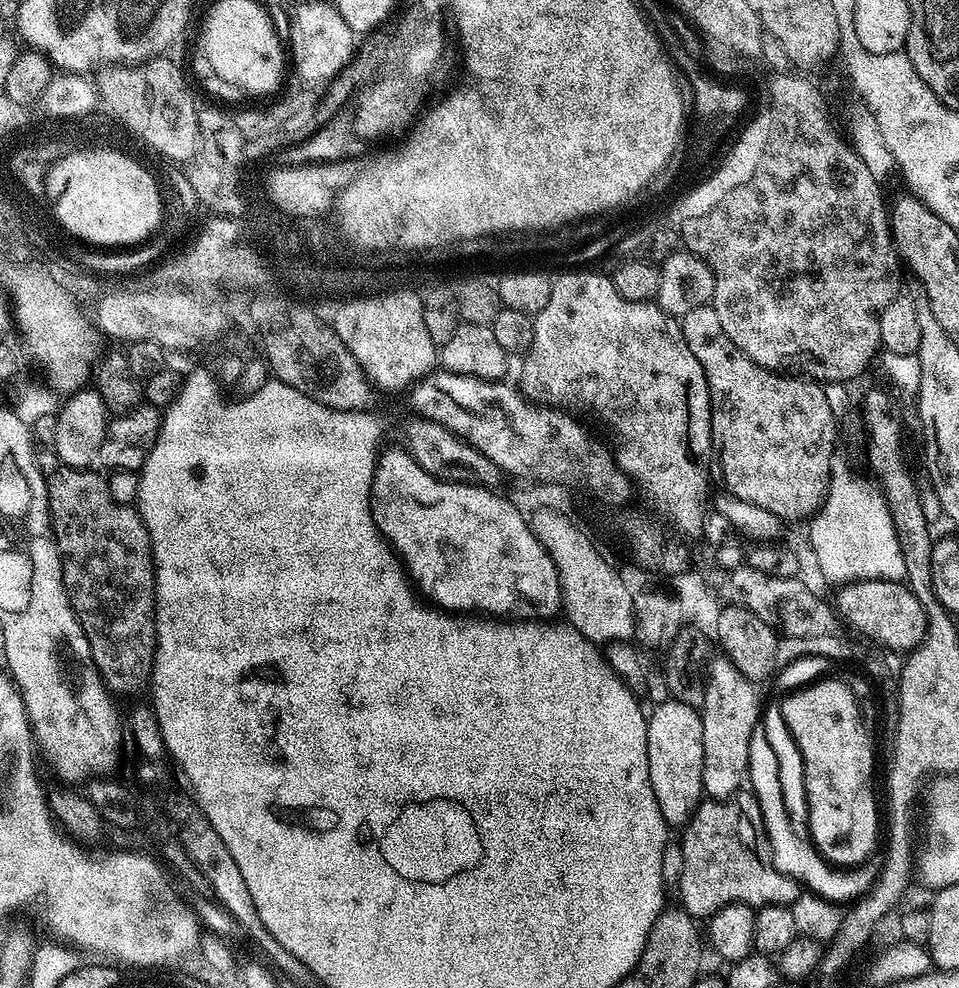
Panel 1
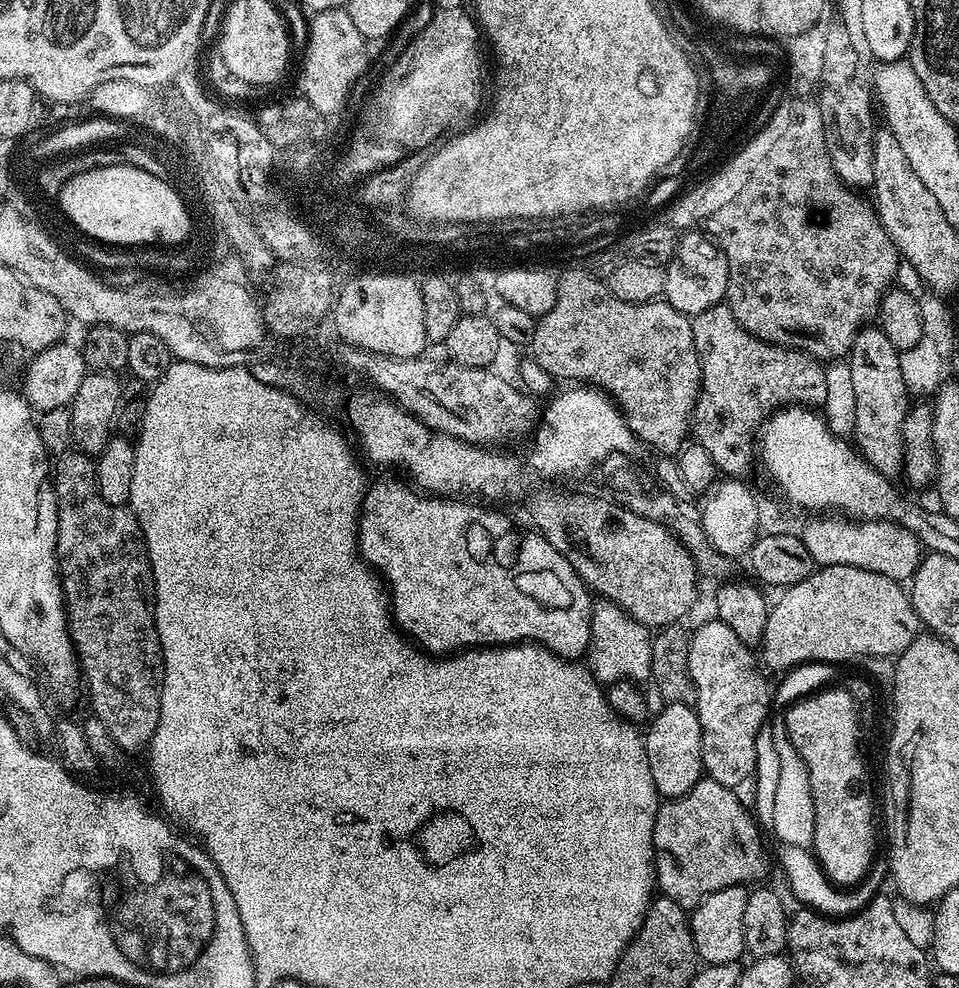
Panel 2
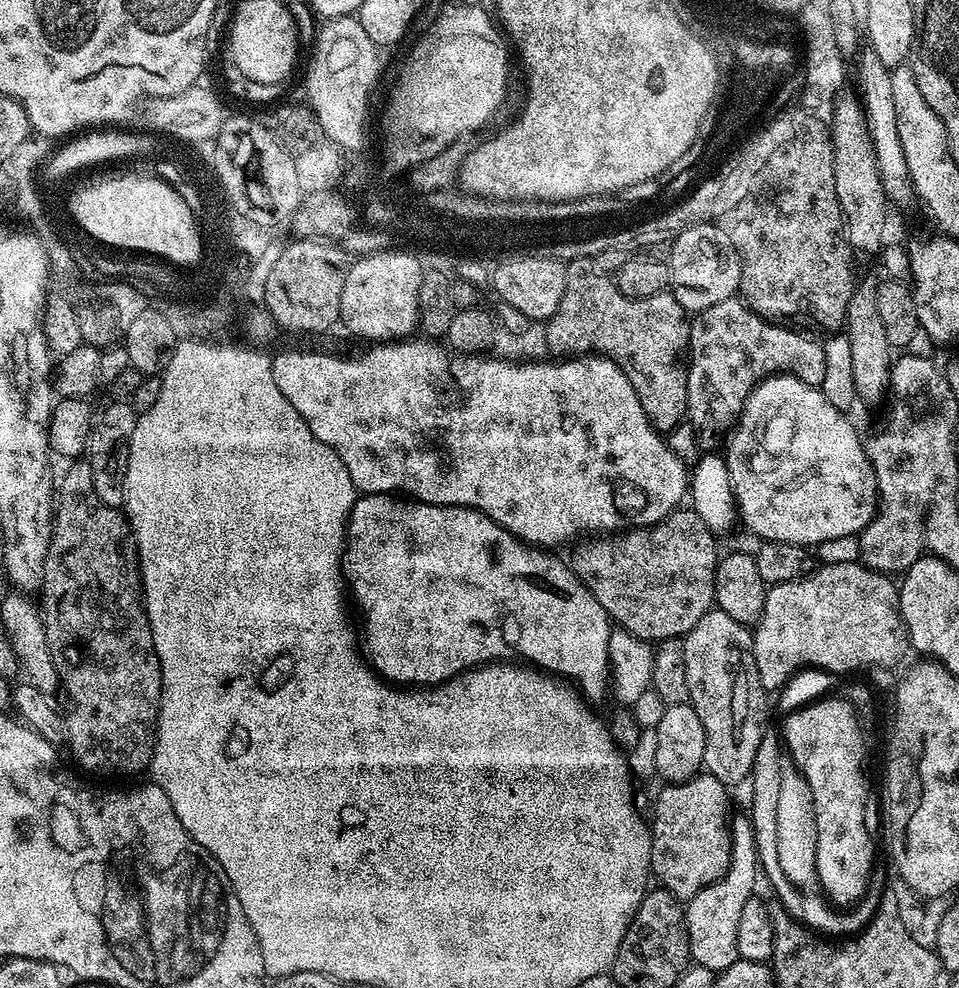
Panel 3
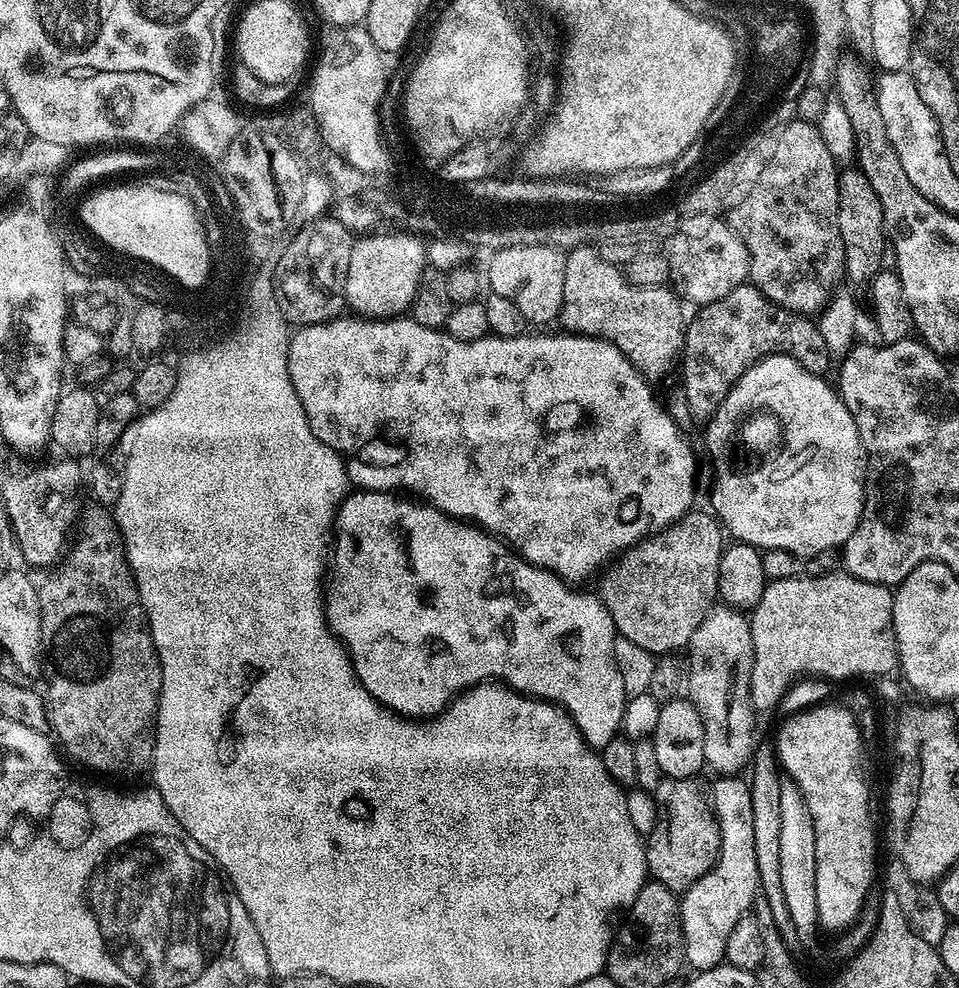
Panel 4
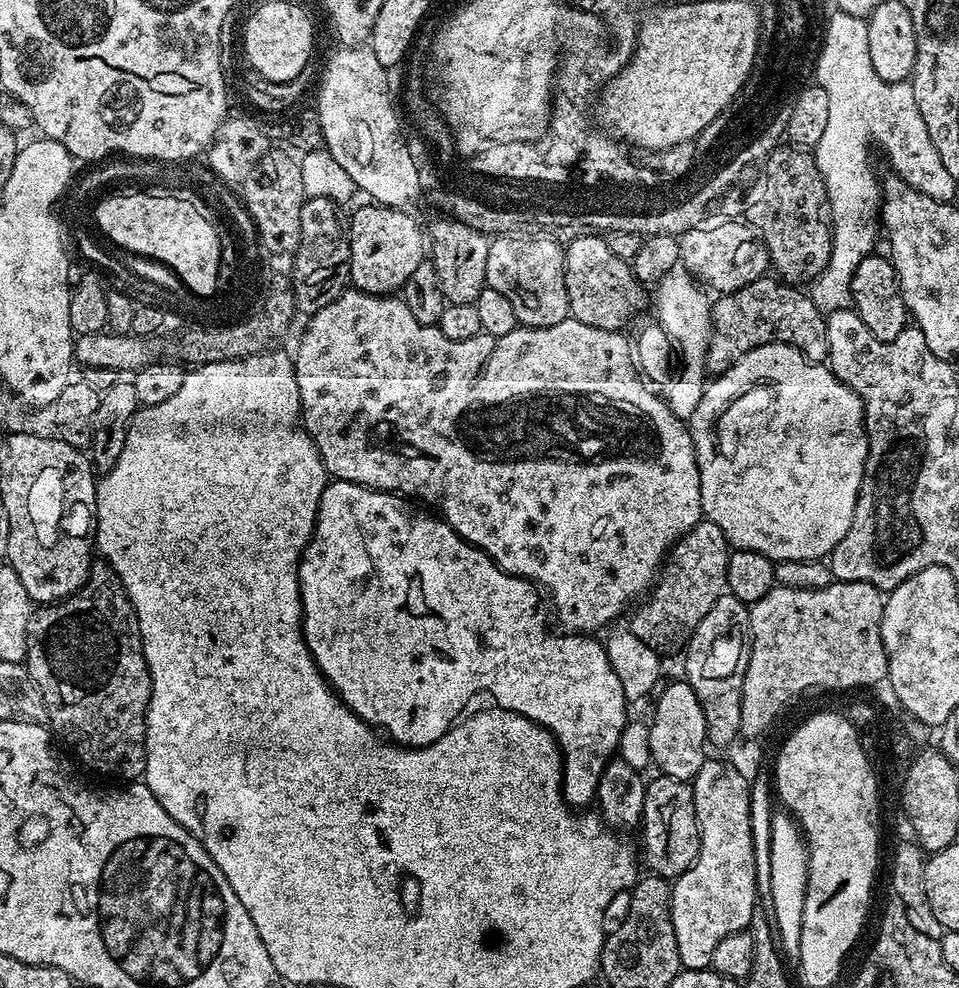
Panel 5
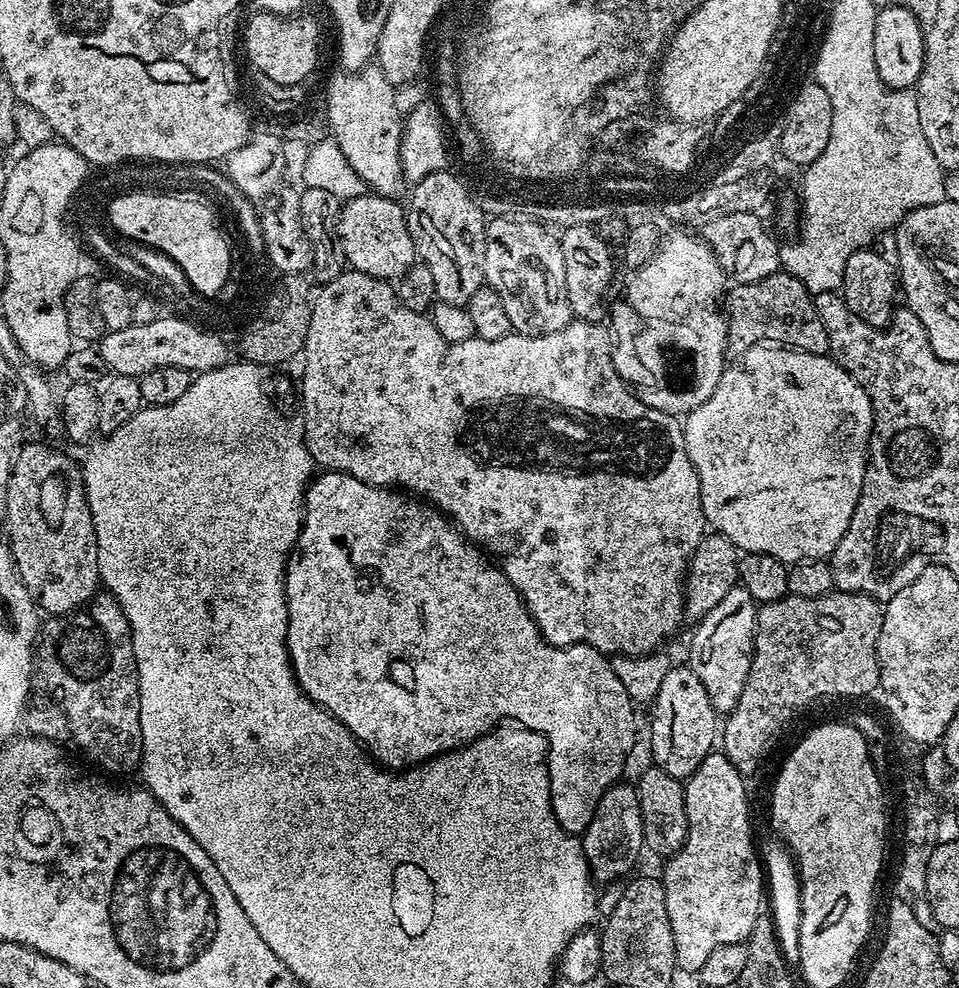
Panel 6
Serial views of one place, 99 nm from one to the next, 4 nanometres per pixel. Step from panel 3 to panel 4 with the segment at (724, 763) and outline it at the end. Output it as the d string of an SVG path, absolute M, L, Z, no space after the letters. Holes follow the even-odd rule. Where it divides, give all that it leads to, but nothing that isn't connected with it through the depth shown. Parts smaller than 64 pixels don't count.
M720 602L713 606L702 618L702 626L694 630L694 638L686 649L690 686L686 693L687 699L698 710L704 727L704 762L716 774L736 774L740 767L747 765L753 758L752 727L757 717L754 715L750 698L750 674L754 658L754 642L752 641L752 625L749 617L741 609L730 608Z

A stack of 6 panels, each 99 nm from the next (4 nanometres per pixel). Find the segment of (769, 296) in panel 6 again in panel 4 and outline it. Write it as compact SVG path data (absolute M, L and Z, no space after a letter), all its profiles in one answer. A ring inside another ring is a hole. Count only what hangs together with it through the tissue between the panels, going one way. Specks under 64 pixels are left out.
M751 282L730 290L726 298L718 298L718 302L703 305L697 312L700 313L693 320L691 317L687 321L682 349L682 362L684 360L682 385L689 402L690 414L697 421L704 422L712 417L726 398L728 389L736 385L738 378L742 378L742 374L746 374L750 366L754 366L765 356L789 356L806 370L817 374L827 373L828 363L834 360L833 353L829 352L826 346L826 338L822 338L819 323L811 315L791 312L778 306Z

